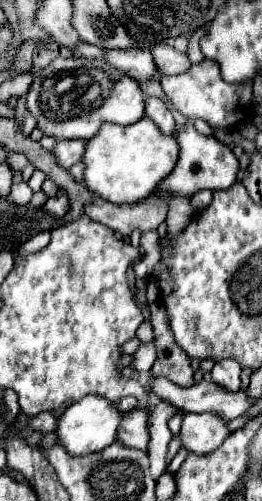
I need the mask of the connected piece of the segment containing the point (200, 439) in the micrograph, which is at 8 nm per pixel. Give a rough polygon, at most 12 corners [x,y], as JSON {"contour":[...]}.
{"contour":[[186,413],[182,447],[196,455],[216,451],[228,421],[214,413]]}

